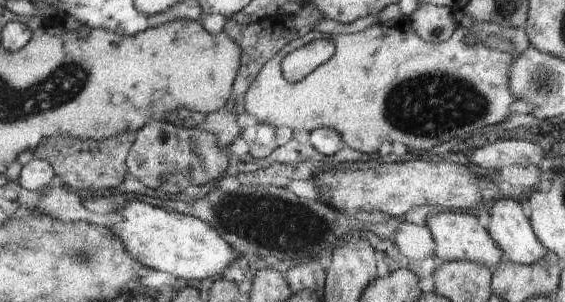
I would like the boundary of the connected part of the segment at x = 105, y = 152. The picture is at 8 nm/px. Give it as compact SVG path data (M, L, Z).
M123 131L111 139L103 141L74 140L66 135L55 135L42 139L33 150L34 155L51 164L55 175L59 176L66 187L74 191L117 191L128 173L127 155L135 141L136 131Z

